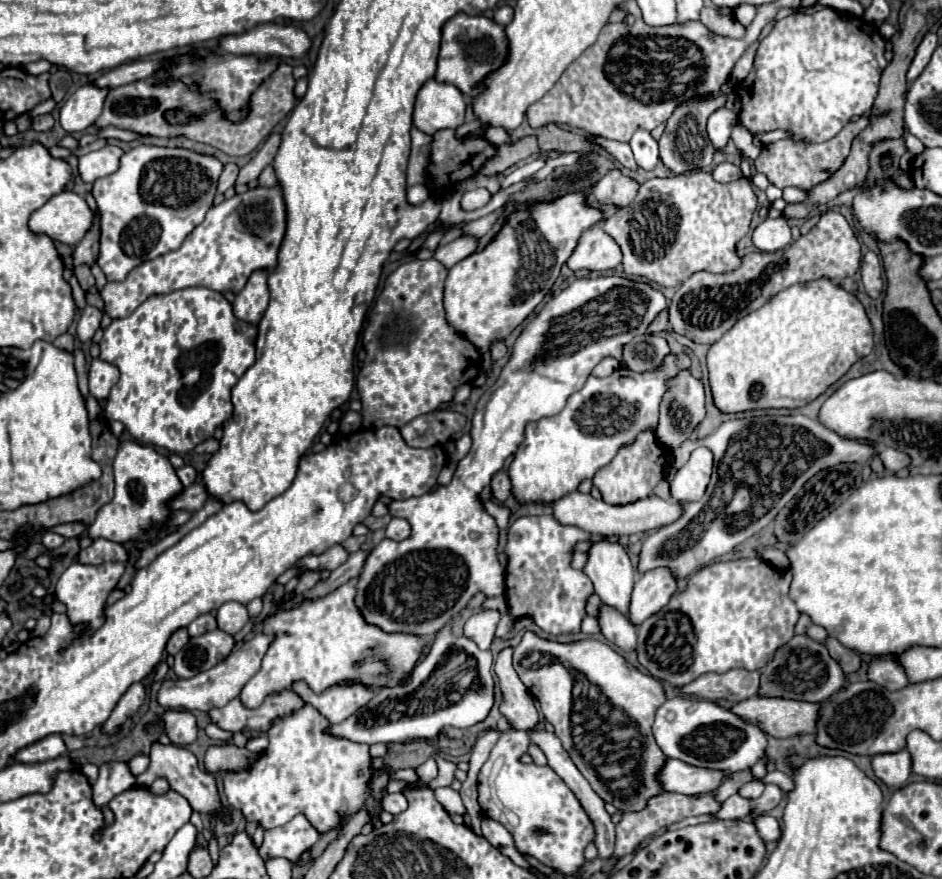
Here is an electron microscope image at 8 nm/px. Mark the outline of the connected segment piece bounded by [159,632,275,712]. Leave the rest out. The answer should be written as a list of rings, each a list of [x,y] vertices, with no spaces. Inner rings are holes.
[[[257,632],[251,640],[247,640],[237,652],[233,652],[231,656],[227,656],[223,662],[219,662],[217,666],[213,666],[211,670],[205,670],[193,678],[187,680],[167,680],[161,684],[159,690],[159,704],[163,708],[189,708],[189,710],[211,710],[213,706],[225,706],[225,702],[233,700],[239,696],[241,688],[257,674],[257,670],[261,668],[261,660],[269,648],[269,644],[275,640],[273,634],[265,634],[265,632]]]

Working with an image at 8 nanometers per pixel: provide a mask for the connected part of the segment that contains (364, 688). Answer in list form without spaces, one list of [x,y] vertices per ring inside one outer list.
[[[297,680],[289,686],[289,690],[301,696],[305,702],[313,704],[331,724],[339,724],[345,718],[349,718],[353,712],[365,706],[379,692],[379,688],[353,682],[353,680],[329,686],[319,694],[315,694],[303,680]]]

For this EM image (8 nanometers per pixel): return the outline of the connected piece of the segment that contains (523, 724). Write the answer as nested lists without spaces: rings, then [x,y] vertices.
[[[503,650],[495,660],[495,674],[499,678],[499,686],[503,690],[501,714],[507,718],[511,730],[533,730],[539,724],[539,712],[535,708],[535,700],[529,694],[527,686],[519,680],[513,664],[511,650]]]

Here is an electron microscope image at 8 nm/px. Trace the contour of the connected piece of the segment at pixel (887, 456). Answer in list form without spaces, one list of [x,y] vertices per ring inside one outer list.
[[[885,448],[885,450],[879,454],[879,458],[883,460],[887,472],[891,472],[891,474],[899,472],[901,468],[905,468],[905,466],[911,462],[909,454],[905,454],[905,452],[901,452],[901,450],[895,450],[895,448]]]

